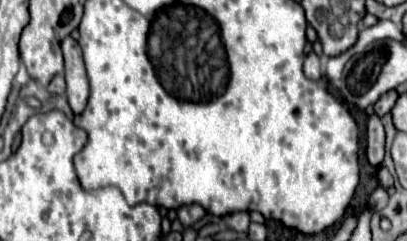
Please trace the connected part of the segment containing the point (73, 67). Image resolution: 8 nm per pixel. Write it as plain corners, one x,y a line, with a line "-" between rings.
65,37
61,41
63,57
65,57
65,81
67,81
67,99
75,115
79,115
89,99
89,81
83,65
83,53
79,43
73,37

